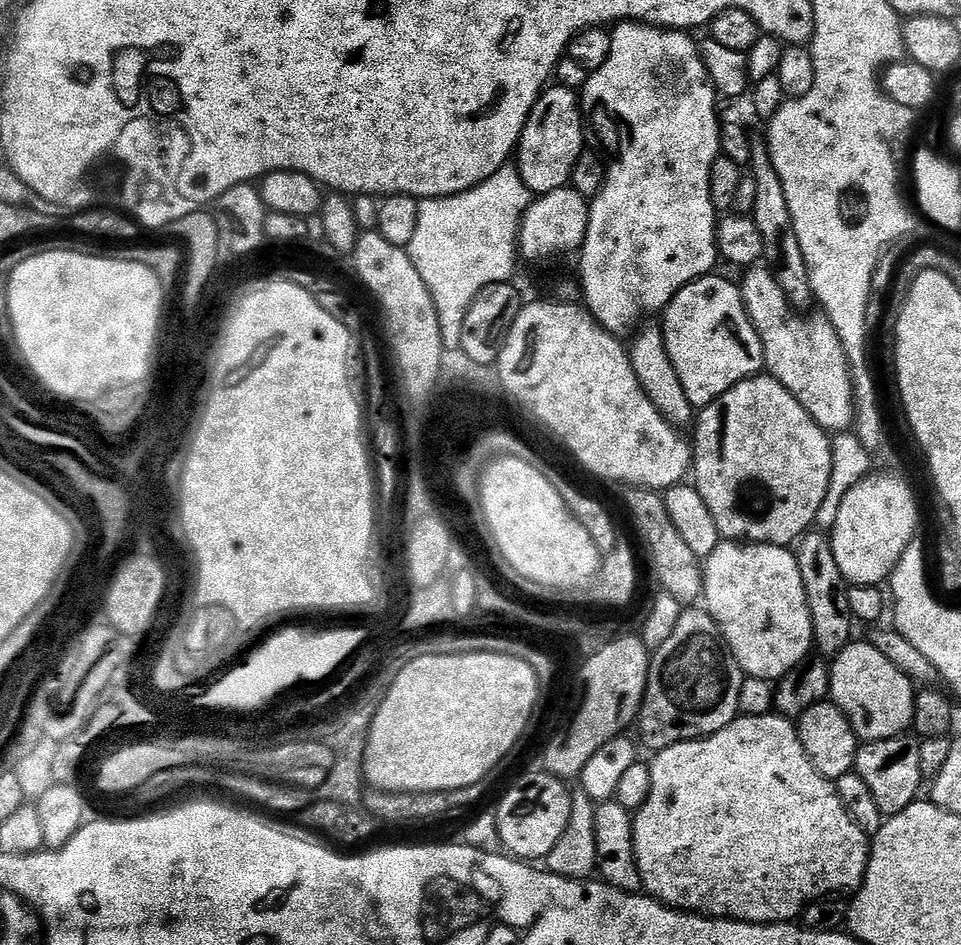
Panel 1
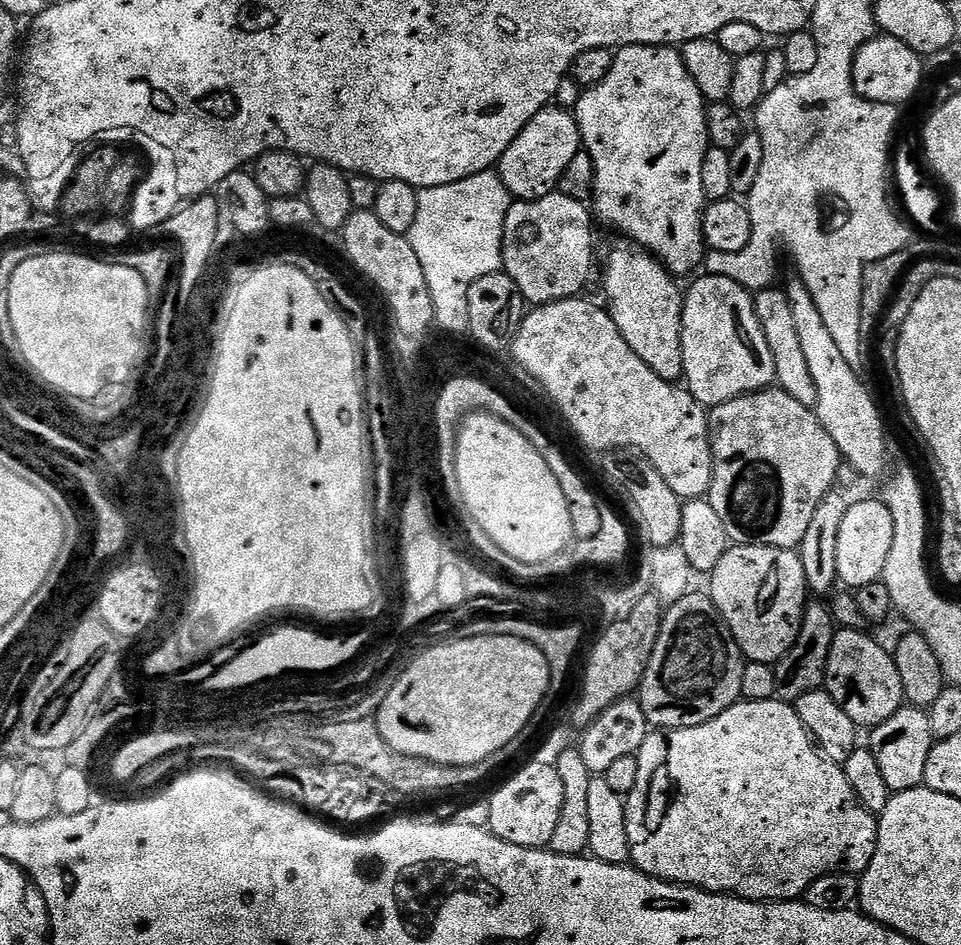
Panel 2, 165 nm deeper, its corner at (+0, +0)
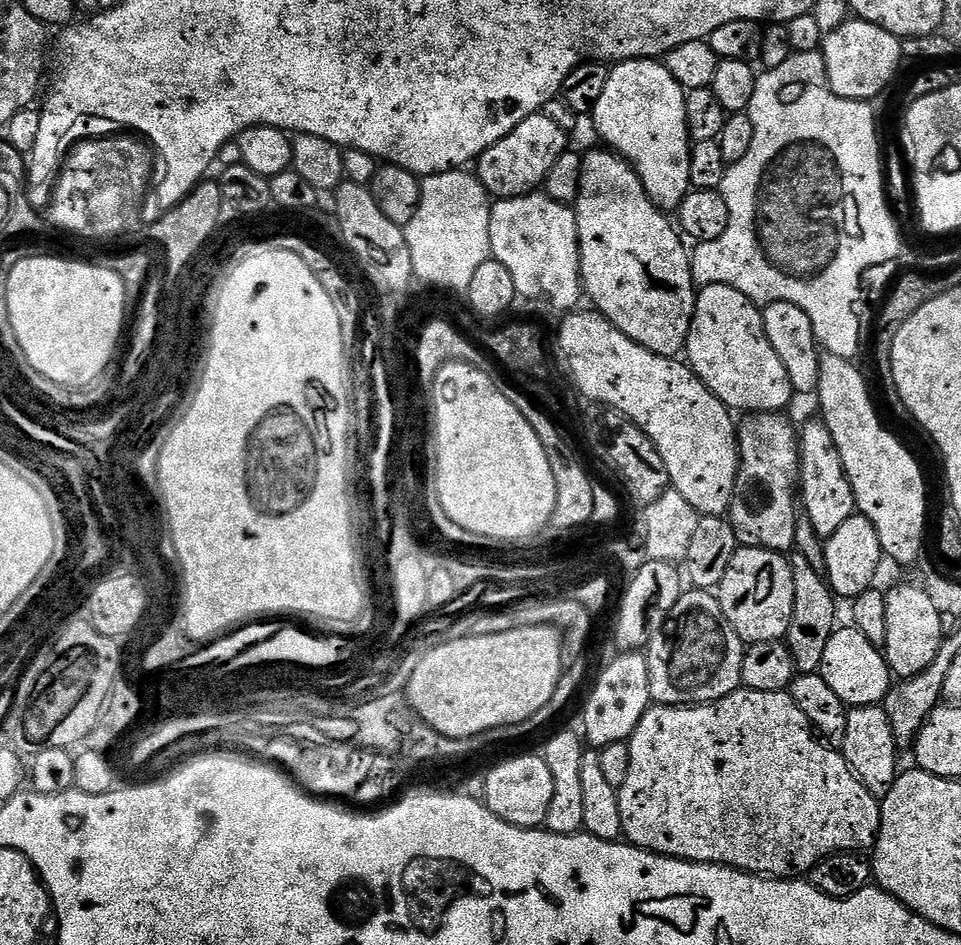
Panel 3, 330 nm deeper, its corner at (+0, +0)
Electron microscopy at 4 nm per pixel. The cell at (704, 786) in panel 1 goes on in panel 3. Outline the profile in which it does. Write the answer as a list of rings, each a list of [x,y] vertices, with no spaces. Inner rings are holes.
[[[737,690],[713,704],[657,704],[642,714],[642,722],[638,722],[627,745],[630,750],[630,774],[618,791],[622,806],[623,839],[636,848],[644,848],[660,856],[673,856],[676,860],[689,860],[691,864],[723,864],[725,868],[737,868],[739,872],[752,872],[755,876],[790,880],[807,877],[818,862],[837,852],[863,853],[871,849],[880,833],[880,800],[872,796],[866,786],[862,786],[859,778],[852,773],[852,767],[835,747],[818,739],[806,714],[798,710],[791,691]]]

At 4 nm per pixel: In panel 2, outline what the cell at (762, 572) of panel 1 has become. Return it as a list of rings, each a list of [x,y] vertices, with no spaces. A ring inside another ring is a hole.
[[[764,544],[729,547],[722,562],[710,573],[710,580],[712,604],[749,661],[775,665],[792,649],[810,596],[806,574],[795,551],[767,548]]]

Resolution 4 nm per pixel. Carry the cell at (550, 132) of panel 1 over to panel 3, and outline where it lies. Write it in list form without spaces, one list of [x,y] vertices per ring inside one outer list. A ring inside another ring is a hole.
[[[543,111],[535,112],[530,118],[526,118],[502,142],[494,142],[490,150],[486,150],[475,161],[474,172],[480,177],[482,186],[488,191],[489,197],[509,200],[515,196],[527,196],[535,193],[541,187],[550,174],[554,162],[562,158],[562,154],[569,151],[569,133],[558,126],[558,122],[546,118]]]

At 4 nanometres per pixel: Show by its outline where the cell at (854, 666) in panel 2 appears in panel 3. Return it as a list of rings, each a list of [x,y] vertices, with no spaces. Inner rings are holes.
[[[855,626],[837,627],[826,646],[826,654],[822,657],[822,666],[818,673],[830,685],[830,690],[842,698],[849,709],[865,708],[871,704],[883,705],[888,689],[894,683],[892,671],[884,659],[883,651],[866,638]]]

